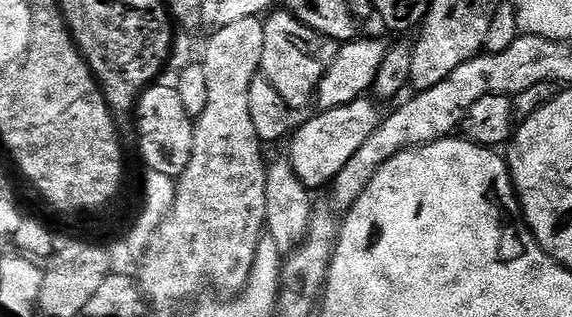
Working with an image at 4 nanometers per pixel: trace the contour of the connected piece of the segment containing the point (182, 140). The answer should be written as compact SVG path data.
M158 81L143 91L138 98L136 140L138 139L138 151L149 170L177 180L184 169L188 169L188 161L192 161L193 136L194 120L184 110L177 86L165 87L162 81Z

